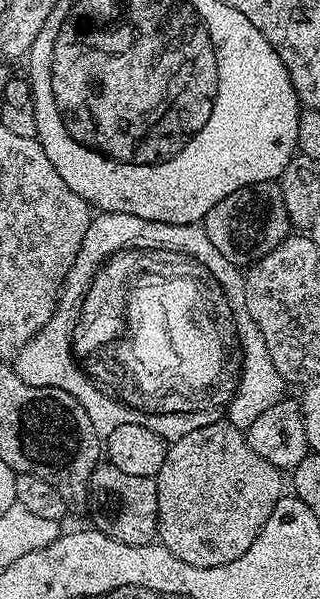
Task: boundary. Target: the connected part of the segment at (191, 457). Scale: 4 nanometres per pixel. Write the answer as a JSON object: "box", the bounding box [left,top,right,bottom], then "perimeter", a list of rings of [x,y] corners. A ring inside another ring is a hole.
{"box":[156,420,283,568],"perimeter":[[[228,420],[202,421],[195,432],[187,432],[187,436],[172,442],[163,468],[157,473],[159,512],[156,541],[171,552],[171,556],[195,568],[215,568],[239,560],[239,556],[243,556],[243,552],[255,544],[275,504],[283,497],[281,478],[282,471],[275,464],[267,464],[263,456],[256,455],[246,444],[242,427]]]}

